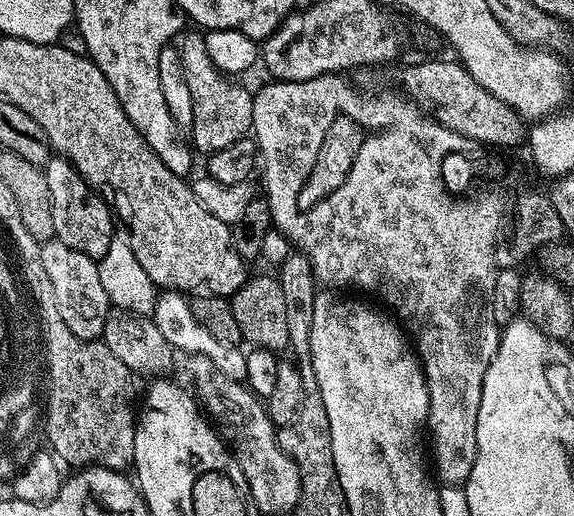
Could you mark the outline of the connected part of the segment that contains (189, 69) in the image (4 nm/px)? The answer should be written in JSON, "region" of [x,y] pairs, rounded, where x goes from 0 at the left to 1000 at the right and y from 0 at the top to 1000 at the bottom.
{"region":[[[326,60],[315,72],[319,78],[314,130],[321,159],[328,159],[328,182],[334,182],[336,285],[347,297],[352,293],[354,298],[364,298],[390,291],[390,283],[404,283],[441,250],[439,205],[443,203],[443,188],[437,172],[420,171],[408,157],[413,153],[402,151],[375,128],[359,95],[357,68],[350,60],[336,60],[331,64]]]}

